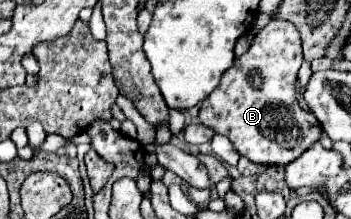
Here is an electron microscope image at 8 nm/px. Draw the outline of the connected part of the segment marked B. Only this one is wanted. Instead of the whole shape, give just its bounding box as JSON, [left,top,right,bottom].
[200,20,320,166]

